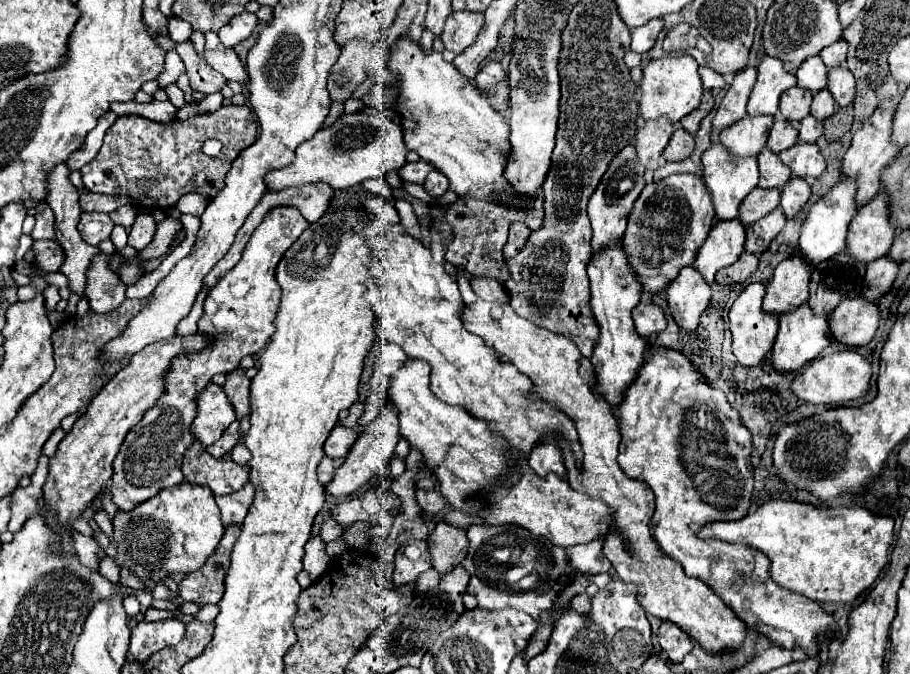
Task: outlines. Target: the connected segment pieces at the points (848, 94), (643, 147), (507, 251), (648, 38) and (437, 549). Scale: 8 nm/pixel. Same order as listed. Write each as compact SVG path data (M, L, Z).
M837 66L829 70L827 90L833 94L839 106L851 106L855 98L855 78L845 66Z
M659 118L659 120L645 122L645 126L637 132L635 152L637 152L639 162L647 170L657 170L659 168L661 154L663 154L667 142L669 142L673 130L675 130L675 126L669 120Z
M513 222L511 228L509 228L509 240L507 240L505 248L503 248L505 258L513 258L515 254L519 254L521 248L525 246L529 234L531 234L531 230L523 222Z
M651 20L649 24L631 32L631 50L633 52L647 52L657 40L657 34L663 30L663 20Z
M439 522L429 536L429 552L433 558L433 568L439 570L441 574L449 572L455 564L459 564L465 558L467 544L469 540L461 528L449 522Z

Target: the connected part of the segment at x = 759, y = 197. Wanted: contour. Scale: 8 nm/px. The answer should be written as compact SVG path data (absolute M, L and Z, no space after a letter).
M755 188L755 190L751 190L739 206L739 220L743 224L751 224L751 222L767 216L769 212L773 212L779 206L779 194L781 192L777 188L773 188L773 190Z

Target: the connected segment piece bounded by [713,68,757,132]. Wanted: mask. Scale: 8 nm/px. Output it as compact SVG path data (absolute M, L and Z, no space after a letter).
M745 68L733 78L733 82L731 82L727 94L723 96L721 106L713 118L713 132L729 128L731 124L735 124L737 120L741 120L745 116L745 106L747 106L755 80L757 80L755 68Z

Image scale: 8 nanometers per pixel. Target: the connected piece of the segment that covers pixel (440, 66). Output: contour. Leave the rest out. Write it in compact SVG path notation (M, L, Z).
M407 38L395 44L389 68L395 74L399 74L401 94L397 102L397 112L401 116L407 148L417 152L423 160L431 162L439 172L443 172L449 178L449 190L453 190L459 196L473 196L477 200L525 206L527 202L515 196L515 192L503 178L503 170L509 156L509 124L503 114L491 108L491 104L479 92L479 88L471 80L465 80L465 76L457 68L453 68L451 62L445 62L439 52L425 54L419 44Z

